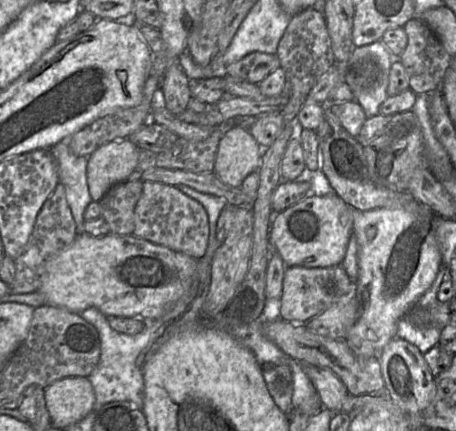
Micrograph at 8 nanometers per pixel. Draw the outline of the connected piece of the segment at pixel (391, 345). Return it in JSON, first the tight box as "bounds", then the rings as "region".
{"bounds":[380,337,435,414],"region":[[[399,337],[392,339],[381,352],[380,365],[385,390],[402,411],[417,414],[430,404],[434,393],[435,377],[423,353],[415,345]]]}

